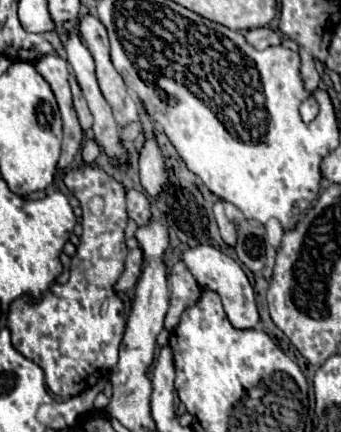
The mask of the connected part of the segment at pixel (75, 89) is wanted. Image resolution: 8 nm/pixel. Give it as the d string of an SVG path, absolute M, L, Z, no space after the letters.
M70 75L70 87L72 87L72 93L74 93L74 109L78 113L78 119L80 119L80 127L84 131L88 131L92 127L92 115L90 115L90 109L82 97L82 91L74 79L74 75Z

